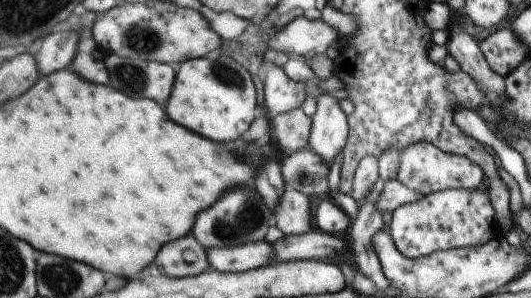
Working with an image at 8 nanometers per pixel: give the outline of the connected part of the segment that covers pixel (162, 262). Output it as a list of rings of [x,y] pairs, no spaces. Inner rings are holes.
[[[191,235],[164,245],[154,263],[164,275],[171,278],[195,276],[210,270],[205,249]]]

